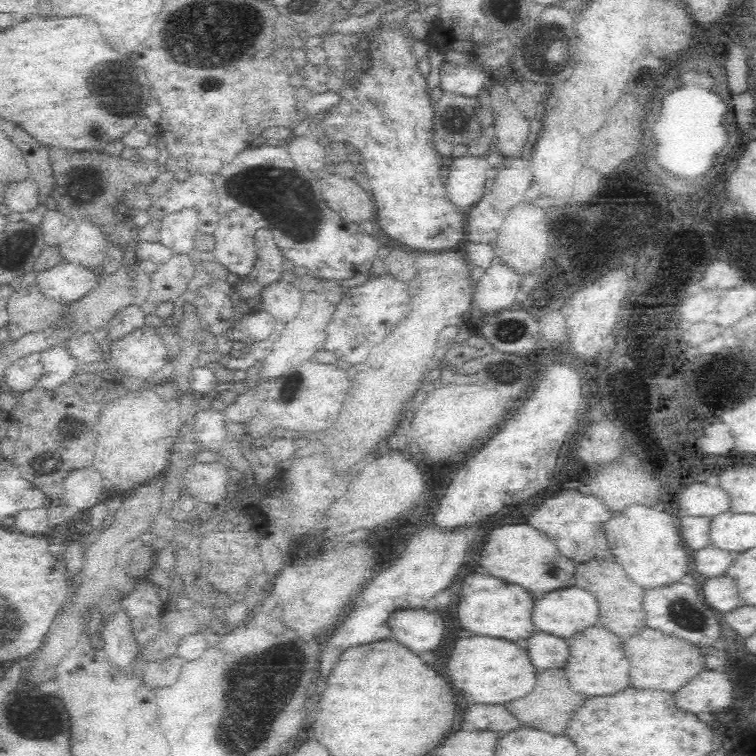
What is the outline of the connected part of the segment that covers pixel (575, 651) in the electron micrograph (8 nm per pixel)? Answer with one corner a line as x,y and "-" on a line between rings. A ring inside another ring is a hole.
590,626
568,642
568,660
564,664
564,674
572,692
588,696
614,694
628,686
628,660
620,648
620,638
600,626

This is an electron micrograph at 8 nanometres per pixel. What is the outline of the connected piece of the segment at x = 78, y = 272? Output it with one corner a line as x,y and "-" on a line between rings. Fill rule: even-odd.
63,261
37,272
35,288
44,298
67,307
86,296
97,284
99,271

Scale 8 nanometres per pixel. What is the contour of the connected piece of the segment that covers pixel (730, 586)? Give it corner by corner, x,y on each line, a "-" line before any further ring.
725,574
700,580
699,589
702,602
716,612
717,616
730,612
741,604
734,582

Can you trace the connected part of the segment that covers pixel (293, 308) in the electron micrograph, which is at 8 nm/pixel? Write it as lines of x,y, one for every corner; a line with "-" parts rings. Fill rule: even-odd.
268,284
260,292
261,310
264,310
275,322
287,323
301,309
301,300
290,292
290,284

